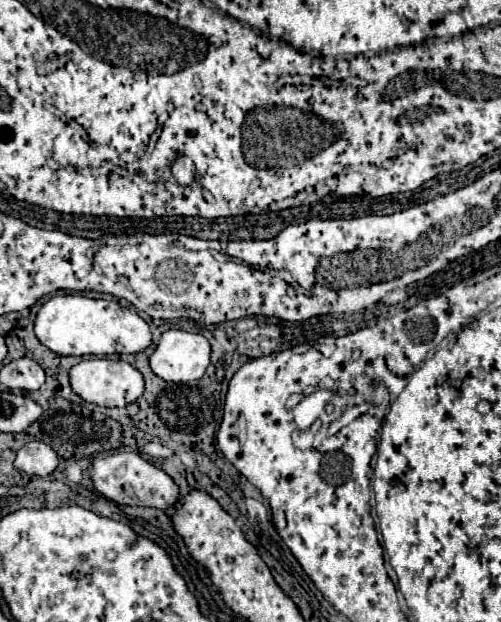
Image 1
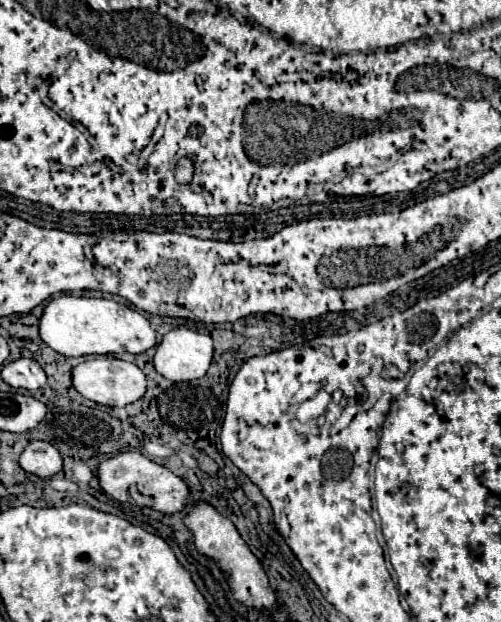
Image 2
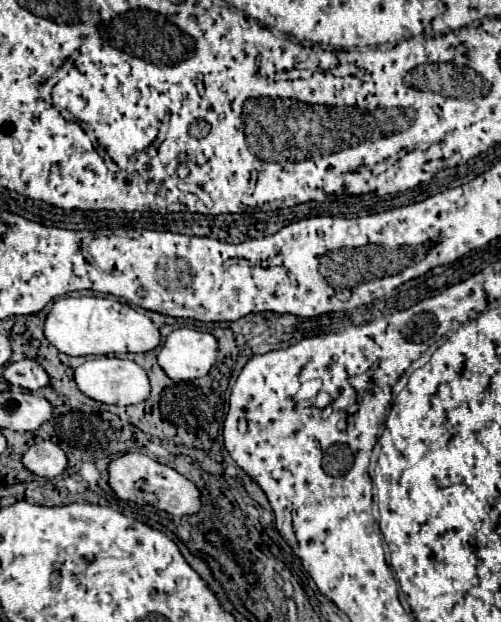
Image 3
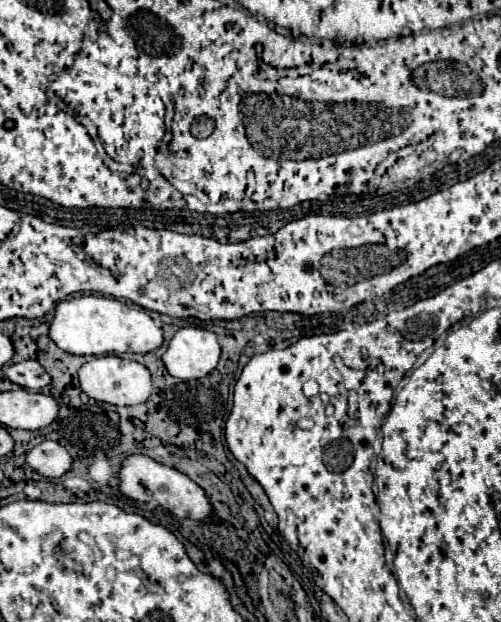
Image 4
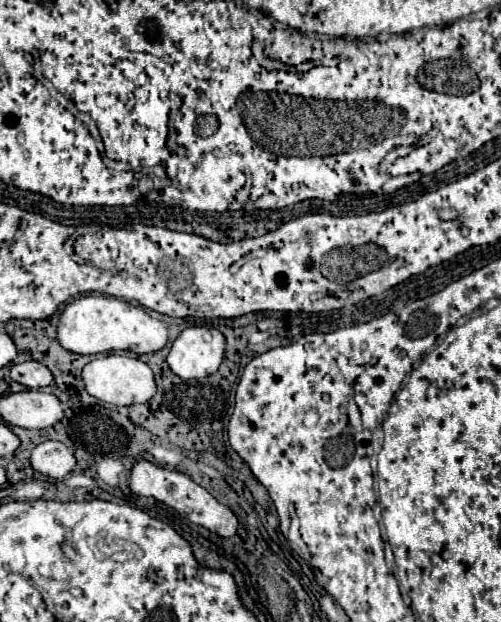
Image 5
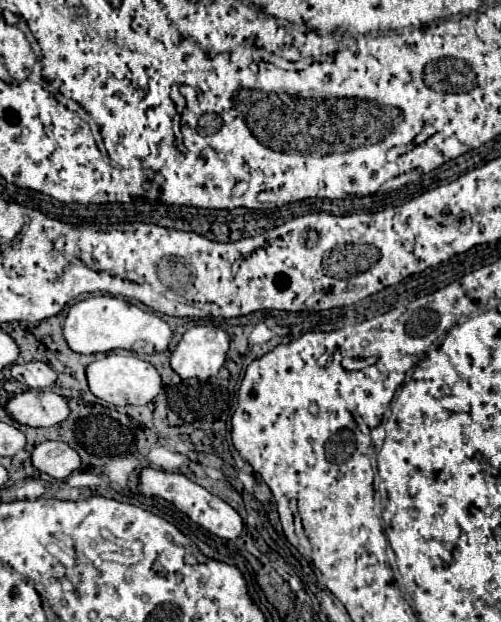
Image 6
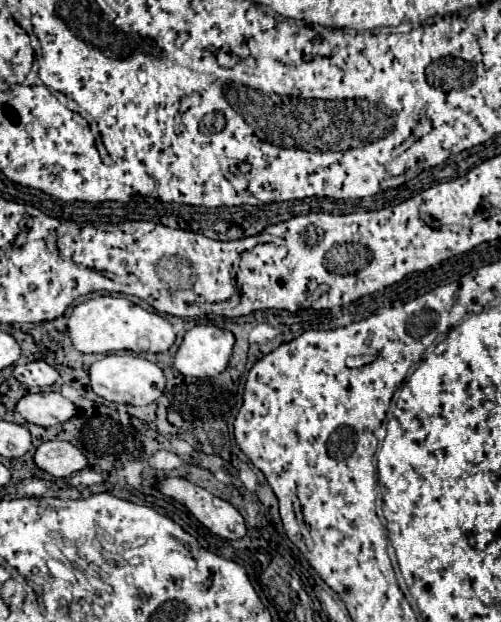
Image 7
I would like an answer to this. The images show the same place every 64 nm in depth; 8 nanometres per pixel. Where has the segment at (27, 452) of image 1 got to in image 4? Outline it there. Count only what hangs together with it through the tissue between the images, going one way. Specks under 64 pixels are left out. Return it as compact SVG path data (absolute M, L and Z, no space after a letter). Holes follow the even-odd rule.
M44 440L26 454L26 462L32 470L46 478L60 478L70 470L72 456L62 444L54 440Z

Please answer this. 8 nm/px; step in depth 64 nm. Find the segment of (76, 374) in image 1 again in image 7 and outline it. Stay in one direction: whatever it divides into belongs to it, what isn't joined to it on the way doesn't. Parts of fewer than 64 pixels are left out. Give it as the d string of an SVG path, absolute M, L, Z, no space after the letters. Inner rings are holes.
M108 354L90 366L90 384L98 396L102 396L110 402L146 406L162 396L162 392L166 388L166 376L154 362L150 362L146 358L132 356L132 354L126 354L126 356Z

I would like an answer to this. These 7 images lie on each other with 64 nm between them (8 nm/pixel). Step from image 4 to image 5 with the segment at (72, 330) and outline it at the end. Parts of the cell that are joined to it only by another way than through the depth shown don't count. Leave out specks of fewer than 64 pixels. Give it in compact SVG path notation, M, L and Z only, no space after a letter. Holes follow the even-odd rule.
M82 296L70 302L58 324L58 342L74 354L104 354L112 350L130 350L134 354L158 352L168 342L168 326L152 318L144 308L132 306L114 296Z

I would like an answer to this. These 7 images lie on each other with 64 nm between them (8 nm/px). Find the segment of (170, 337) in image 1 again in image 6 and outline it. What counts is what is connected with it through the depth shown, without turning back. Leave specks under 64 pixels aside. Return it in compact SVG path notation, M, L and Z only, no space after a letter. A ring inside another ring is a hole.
M194 326L184 332L170 364L182 378L206 380L220 372L230 348L230 336L216 326Z

